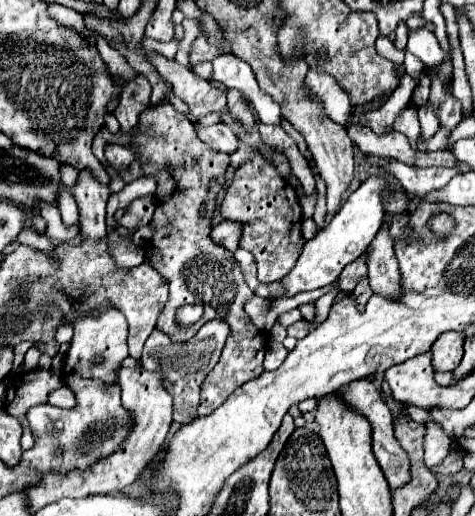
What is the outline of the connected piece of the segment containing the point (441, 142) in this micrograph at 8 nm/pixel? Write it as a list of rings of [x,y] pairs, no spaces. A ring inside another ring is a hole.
[[[439,128],[439,132],[429,142],[423,142],[419,138],[419,150],[443,150],[443,148],[449,148],[447,138],[449,138],[449,130]]]

